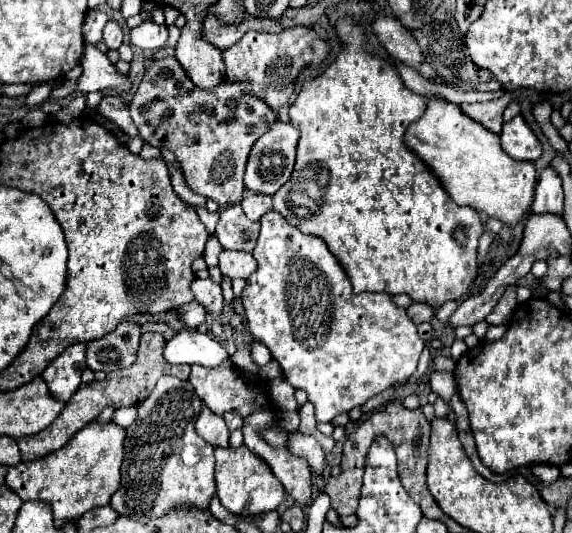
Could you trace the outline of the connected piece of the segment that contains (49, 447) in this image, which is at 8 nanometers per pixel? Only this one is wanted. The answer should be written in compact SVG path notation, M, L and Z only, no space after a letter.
M145 332L141 334L141 344L139 344L139 352L137 352L137 360L135 364L127 366L125 370L107 374L105 380L101 382L91 382L91 384L81 384L79 392L75 392L75 396L71 396L71 400L65 404L65 408L61 410L61 414L53 420L51 426L47 426L43 432L35 434L35 436L23 436L17 440L19 450L21 450L21 458L23 462L31 462L37 458L43 458L49 452L59 450L75 432L79 432L85 424L89 424L91 420L95 420L101 410L105 406L129 406L129 404L137 404L141 400L145 400L149 396L149 392L155 388L155 382L165 376L165 374L173 374L177 378L187 378L189 376L189 366L173 366L169 362L163 360L163 348L165 348L165 338L163 334L157 332Z

